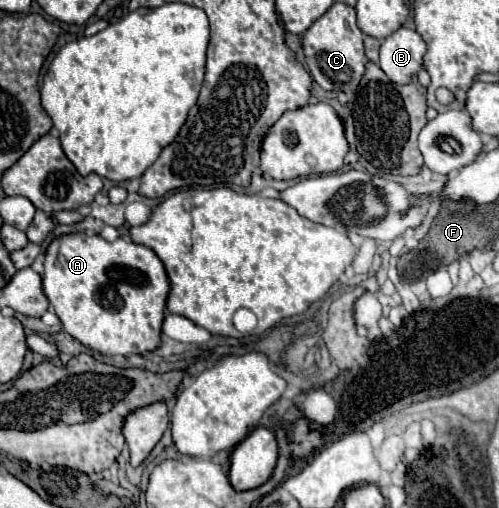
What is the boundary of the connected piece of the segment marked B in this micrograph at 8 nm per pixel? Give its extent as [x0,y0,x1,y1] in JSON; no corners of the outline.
[379,28,427,84]

